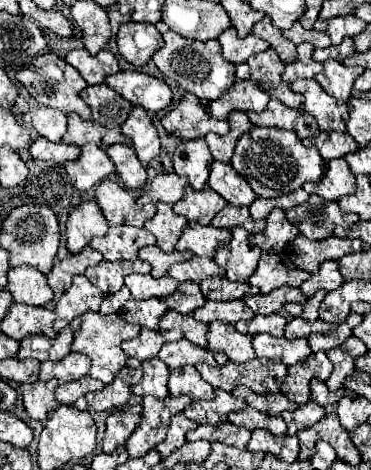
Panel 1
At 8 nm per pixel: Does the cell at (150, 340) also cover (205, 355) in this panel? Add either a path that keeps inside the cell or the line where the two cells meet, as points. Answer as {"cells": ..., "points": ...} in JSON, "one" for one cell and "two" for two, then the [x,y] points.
{"cells":"two","points":[[157,357],[159,351],[161,350],[161,347],[163,347],[164,344],[173,341],[178,341],[184,338]]}

